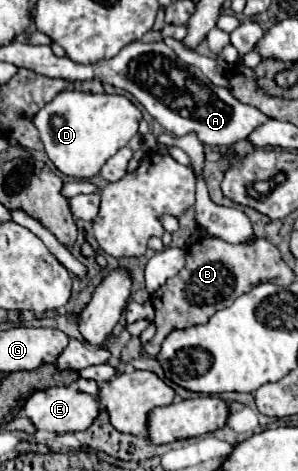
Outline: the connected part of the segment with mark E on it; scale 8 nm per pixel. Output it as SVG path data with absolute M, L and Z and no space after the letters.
M49 387L43 391L35 391L23 405L23 415L27 419L31 419L31 423L35 425L37 431L43 433L67 433L67 431L83 431L87 429L93 419L99 415L99 403L97 397L87 395L87 393L79 393L71 387Z

